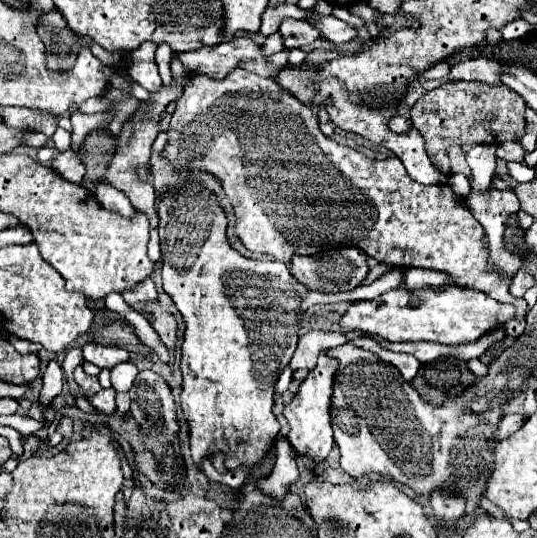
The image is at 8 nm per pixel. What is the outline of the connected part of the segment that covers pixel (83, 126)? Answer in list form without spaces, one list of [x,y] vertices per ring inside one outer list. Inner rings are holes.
[[[106,111],[95,114],[84,114],[81,112],[71,114],[71,150],[73,150],[73,154],[75,154],[75,156],[79,156],[79,150],[81,150],[83,138],[85,138],[91,130],[105,128],[111,119],[111,112]]]

